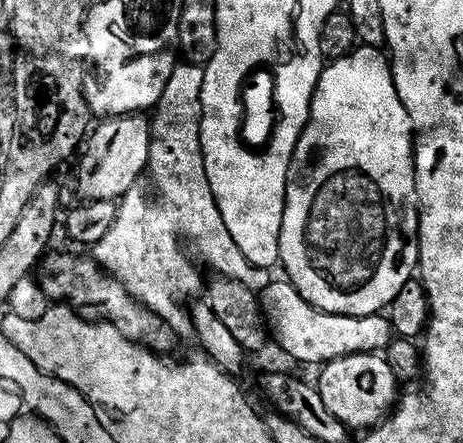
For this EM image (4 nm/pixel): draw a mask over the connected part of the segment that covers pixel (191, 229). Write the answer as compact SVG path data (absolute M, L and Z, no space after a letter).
M191 63L177 64L176 70L170 75L170 83L166 83L166 91L162 95L162 99L158 102L154 112L150 117L150 128L152 131L152 142L150 143L150 155L148 156L147 172L152 173L152 185L156 188L156 197L147 197L140 187L131 189L127 195L119 202L116 210L116 222L114 227L110 227L110 231L106 235L106 239L102 239L96 246L94 246L94 260L97 265L106 273L111 273L116 280L120 281L128 288L129 295L140 302L142 305L149 306L153 313L157 313L163 321L167 321L173 329L180 331L186 325L186 309L183 309L180 304L183 303L187 297L195 298L196 292L200 289L200 273L196 270L196 265L190 258L184 254L184 249L180 246L180 237L184 237L185 241L198 253L199 257L204 259L208 264L212 265L221 276L229 277L229 279L238 280L246 285L252 291L261 293L269 283L274 280L273 272L269 269L257 268L250 260L247 260L242 251L238 249L238 245L234 243L229 231L226 228L226 223L222 220L222 213L218 210L217 201L214 199L213 188L210 187L208 176L206 175L206 167L204 166L204 153L200 150L200 116L202 115L202 83L204 82L204 69L199 65Z

